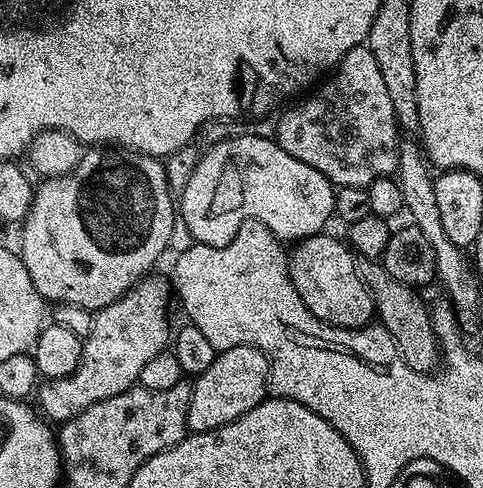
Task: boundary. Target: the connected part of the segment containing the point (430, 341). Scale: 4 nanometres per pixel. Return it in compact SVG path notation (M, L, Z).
M357 257L356 271L364 281L364 287L370 292L379 325L384 326L388 335L394 340L402 360L406 360L406 364L410 364L414 372L433 373L441 365L442 351L440 338L434 332L432 311L429 303L426 304L420 299L421 291L402 284L402 280L394 280L394 276L386 272L383 261L375 258Z

